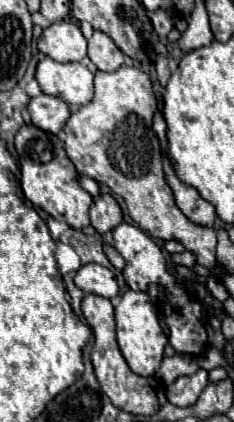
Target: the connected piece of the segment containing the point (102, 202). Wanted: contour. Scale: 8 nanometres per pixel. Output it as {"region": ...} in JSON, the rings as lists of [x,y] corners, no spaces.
{"region":[[[101,195],[93,201],[93,207],[89,211],[91,225],[97,229],[99,235],[111,233],[117,225],[123,223],[123,213],[119,203],[111,195]]]}

